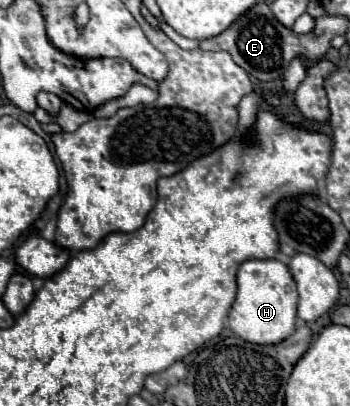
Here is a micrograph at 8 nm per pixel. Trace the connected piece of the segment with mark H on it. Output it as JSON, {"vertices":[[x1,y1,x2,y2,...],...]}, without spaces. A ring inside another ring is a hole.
{"vertices":[[277,259,245,261,237,271,237,297,229,311,229,329,255,345,275,345,295,331,297,291,287,265]]}

